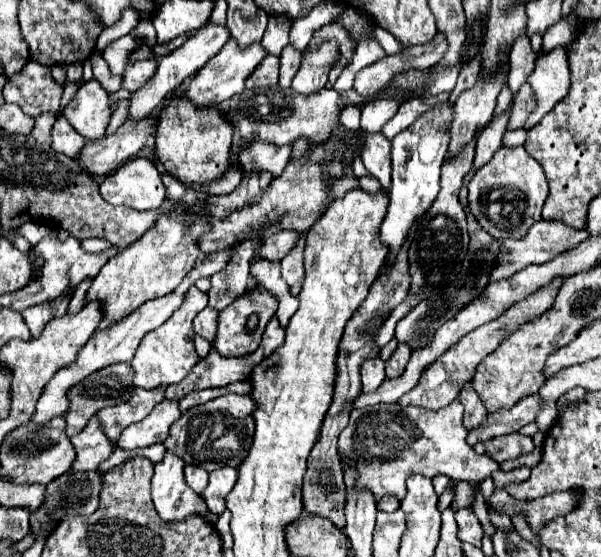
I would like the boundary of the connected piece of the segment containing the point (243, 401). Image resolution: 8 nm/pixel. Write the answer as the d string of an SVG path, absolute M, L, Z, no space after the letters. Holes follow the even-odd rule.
M227 394L227 396L219 396L211 402L199 404L187 412L181 414L179 420L175 420L175 424L171 424L171 432L165 440L165 448L173 454L177 454L179 458L185 460L185 464L199 464L201 468L205 468L207 472L221 468L221 466L233 466L237 468L243 458L245 458L245 448L249 450L251 440L253 440L253 418L251 412L255 410L255 404L249 396L239 396L239 394ZM181 430L183 430L183 442L181 442ZM225 430L233 430L237 432L239 438L239 448L213 448L215 440L219 436L225 434ZM197 448L199 448L199 460L197 460Z

